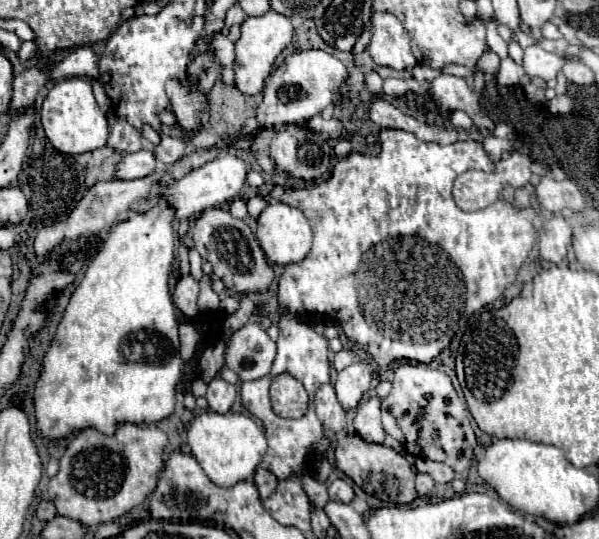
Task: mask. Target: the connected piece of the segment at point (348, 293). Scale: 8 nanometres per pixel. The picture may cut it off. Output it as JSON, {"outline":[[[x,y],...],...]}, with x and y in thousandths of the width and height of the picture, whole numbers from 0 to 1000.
{"outline":[[[639,239],[633,247],[633,273],[636,276],[629,288],[586,284],[586,291],[576,291],[579,299],[569,295],[556,310],[549,332],[526,336],[526,343],[519,347],[456,343],[456,351],[449,354],[452,369],[486,377],[513,399],[523,421],[523,462],[503,488],[479,492],[469,510],[466,566],[469,573],[476,573],[476,581],[466,592],[462,662],[449,696],[426,707],[406,707],[402,744],[406,755],[439,785],[449,833],[436,855],[436,866],[452,874],[466,889],[476,889],[486,878],[499,878],[506,907],[513,911],[519,933],[533,944],[539,944],[549,929],[546,904],[543,896],[523,892],[519,885],[506,885],[516,829],[539,811],[539,785],[526,766],[526,751],[519,748],[516,763],[503,777],[476,777],[459,770],[449,744],[449,718],[466,692],[482,692],[496,707],[503,707],[519,744],[526,740],[529,722],[553,707],[546,629],[523,614],[523,607],[509,599],[506,584],[513,577],[523,577],[559,588],[573,618],[603,647],[616,651],[636,681],[649,677],[659,666],[716,673],[743,644],[750,644],[756,622],[766,614],[766,584],[780,562],[796,562],[796,573],[803,573],[836,551],[846,529],[860,525],[860,510],[896,443],[896,425],[890,421],[893,388],[873,388],[866,395],[853,388],[853,347],[843,347],[850,351],[846,369],[836,365],[830,377],[800,391],[770,391],[756,377],[753,347],[763,321],[773,321],[780,314],[823,310],[803,265],[783,258],[733,269],[710,265],[689,247],[669,239]]]}

